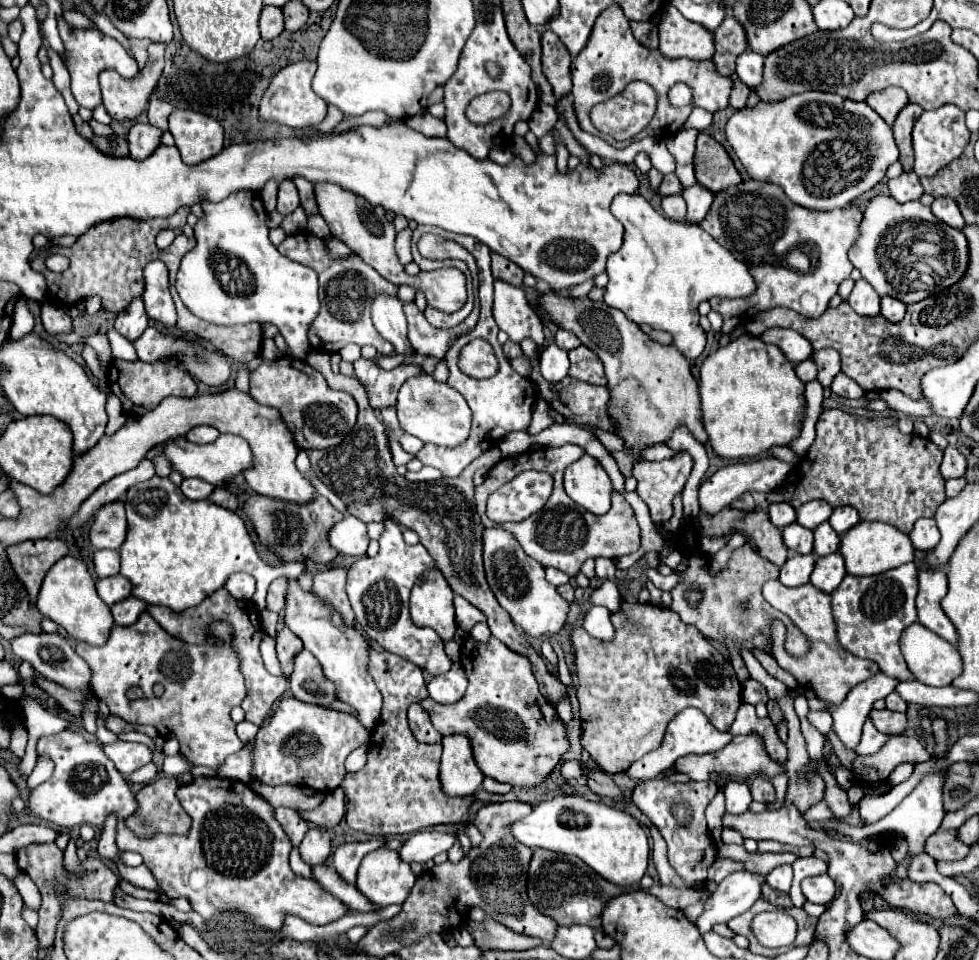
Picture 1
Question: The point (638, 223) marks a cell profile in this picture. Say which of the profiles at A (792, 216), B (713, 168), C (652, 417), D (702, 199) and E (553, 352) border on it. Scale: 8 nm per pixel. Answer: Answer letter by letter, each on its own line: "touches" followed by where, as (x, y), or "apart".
A: touches (738, 259)
B: apart
C: touches (621, 312)
D: touches (690, 222)
E: apart

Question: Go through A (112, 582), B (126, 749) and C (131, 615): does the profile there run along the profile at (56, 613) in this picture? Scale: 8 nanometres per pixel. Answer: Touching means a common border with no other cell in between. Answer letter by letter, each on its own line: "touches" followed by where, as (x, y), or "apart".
A: touches (99, 595)
B: apart
C: touches (111, 615)

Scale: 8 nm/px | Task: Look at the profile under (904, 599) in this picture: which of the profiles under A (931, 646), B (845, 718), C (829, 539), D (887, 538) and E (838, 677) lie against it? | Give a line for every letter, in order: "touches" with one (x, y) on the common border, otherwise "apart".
A: touches (901, 651)
B: touches (889, 676)
C: apart
D: touches (880, 572)
E: touches (841, 645)

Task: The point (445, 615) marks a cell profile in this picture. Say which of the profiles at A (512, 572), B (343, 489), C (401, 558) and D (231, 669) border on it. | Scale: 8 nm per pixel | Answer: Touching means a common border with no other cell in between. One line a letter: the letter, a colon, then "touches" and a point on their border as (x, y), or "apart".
A: apart
B: touches (445, 579)
C: touches (410, 614)
D: apart

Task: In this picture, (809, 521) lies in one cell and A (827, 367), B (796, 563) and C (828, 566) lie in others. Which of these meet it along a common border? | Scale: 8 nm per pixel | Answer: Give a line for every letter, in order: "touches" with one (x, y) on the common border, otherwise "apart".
A: apart
B: apart
C: apart

